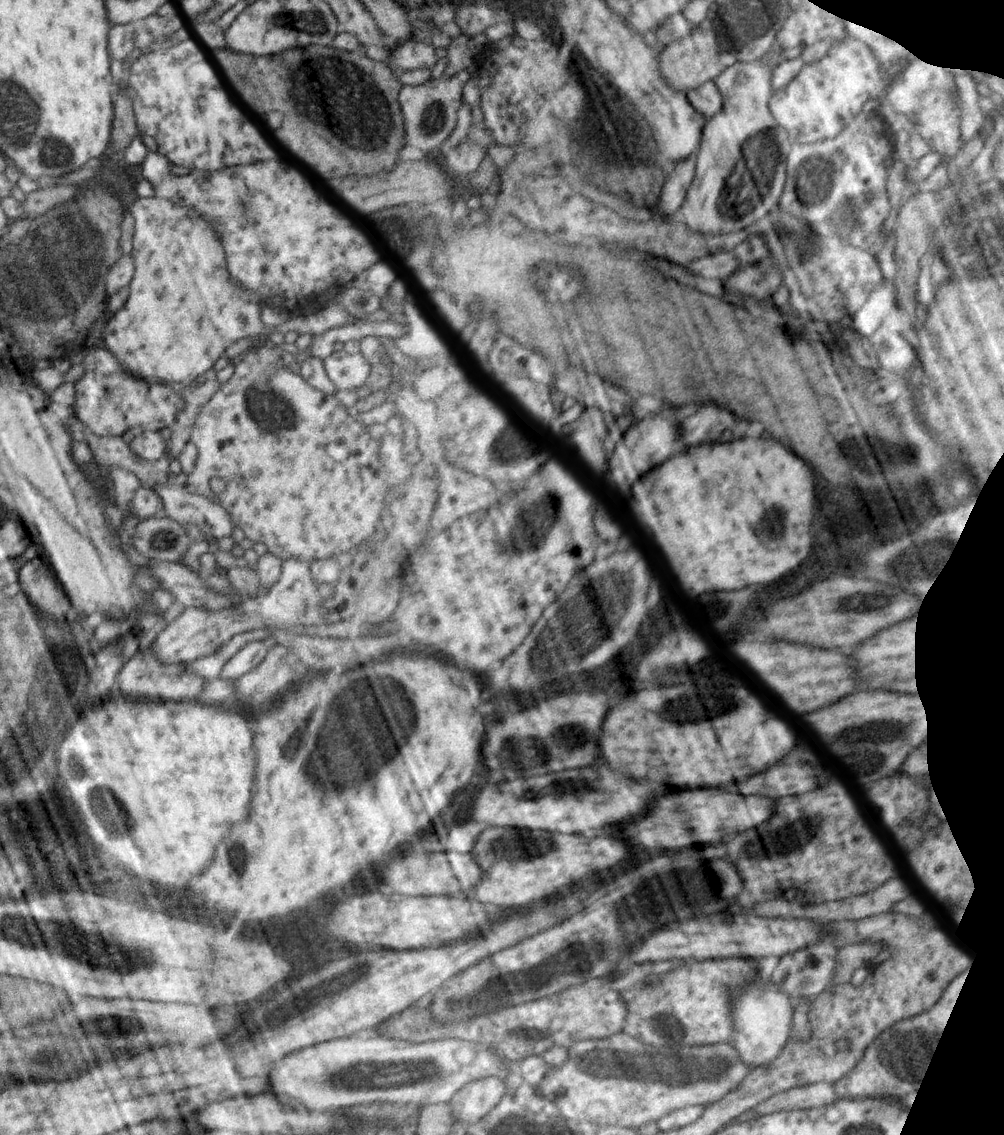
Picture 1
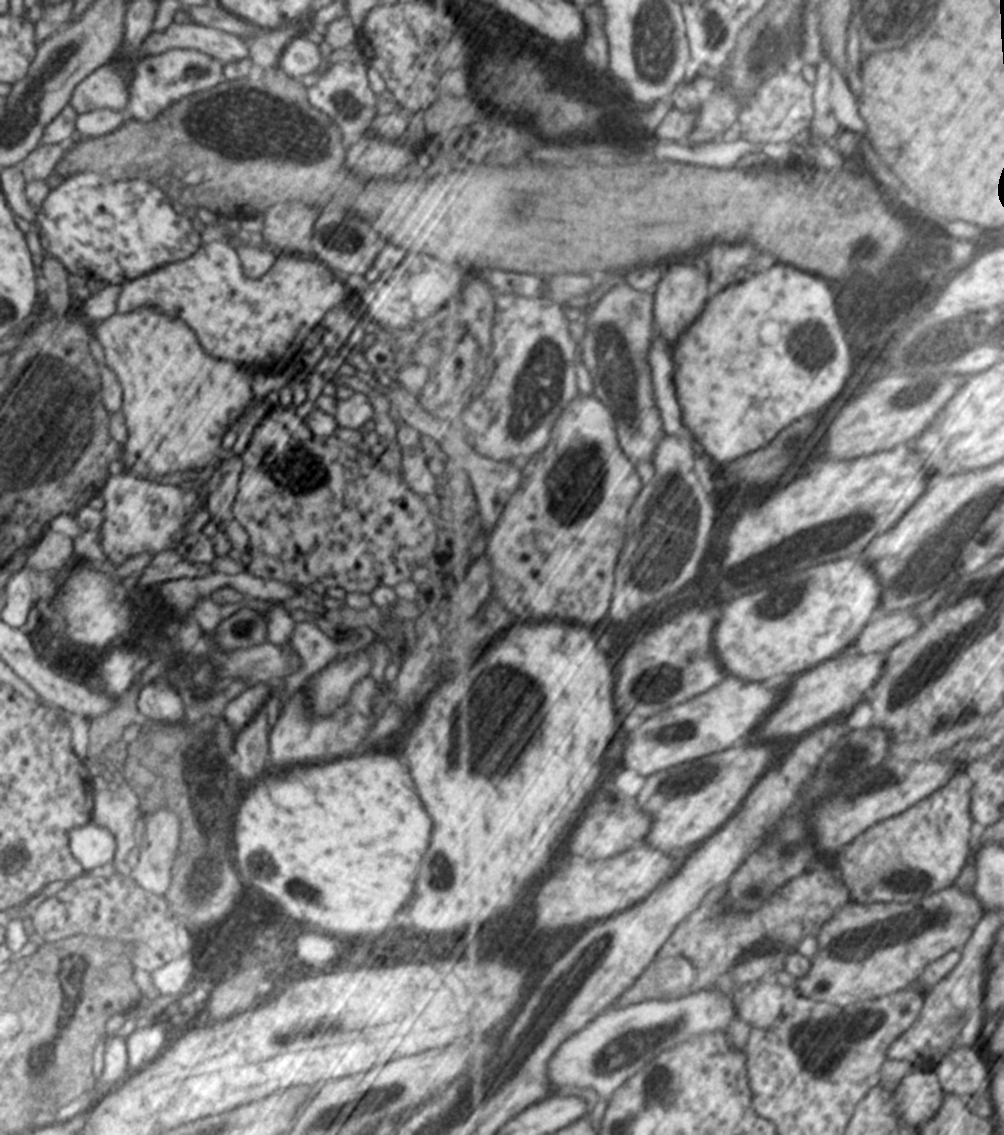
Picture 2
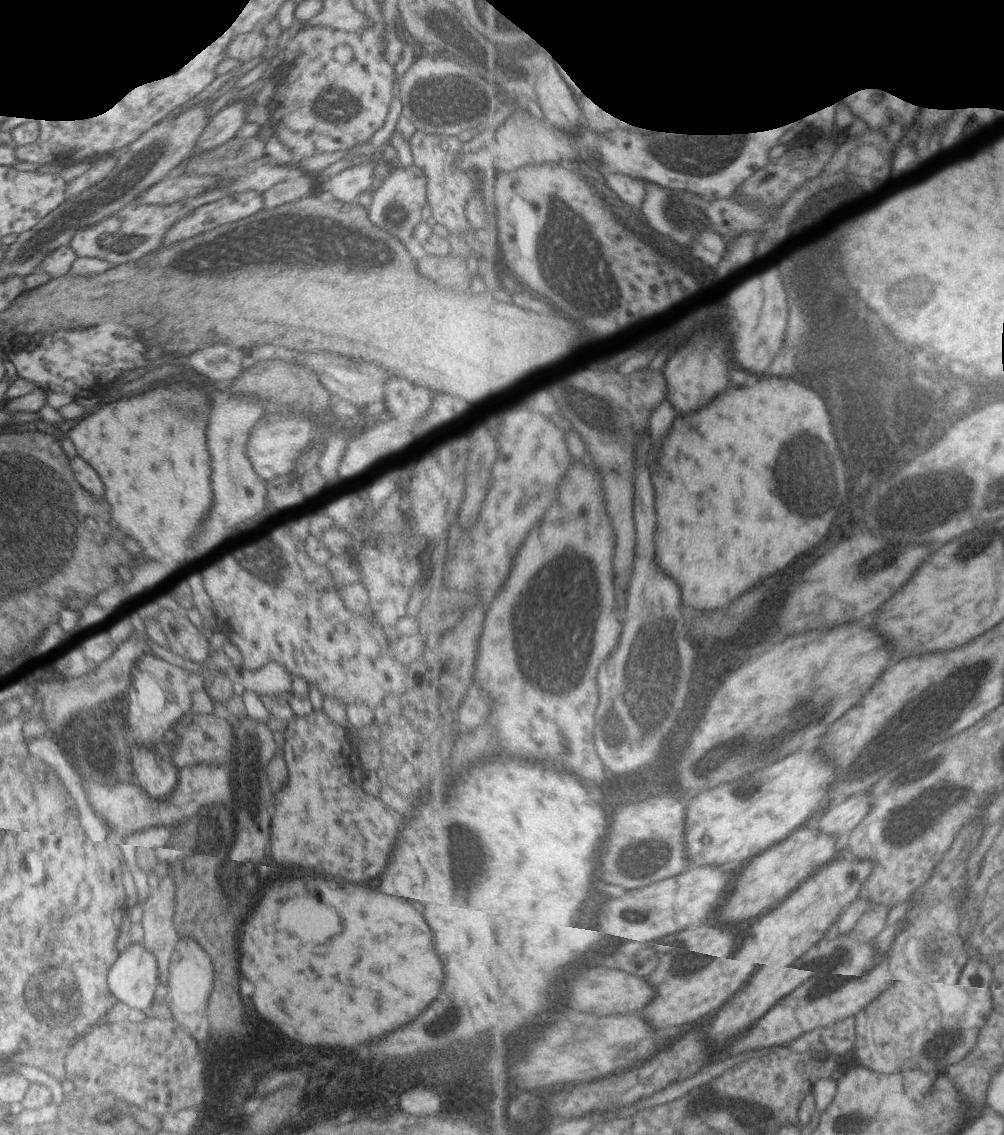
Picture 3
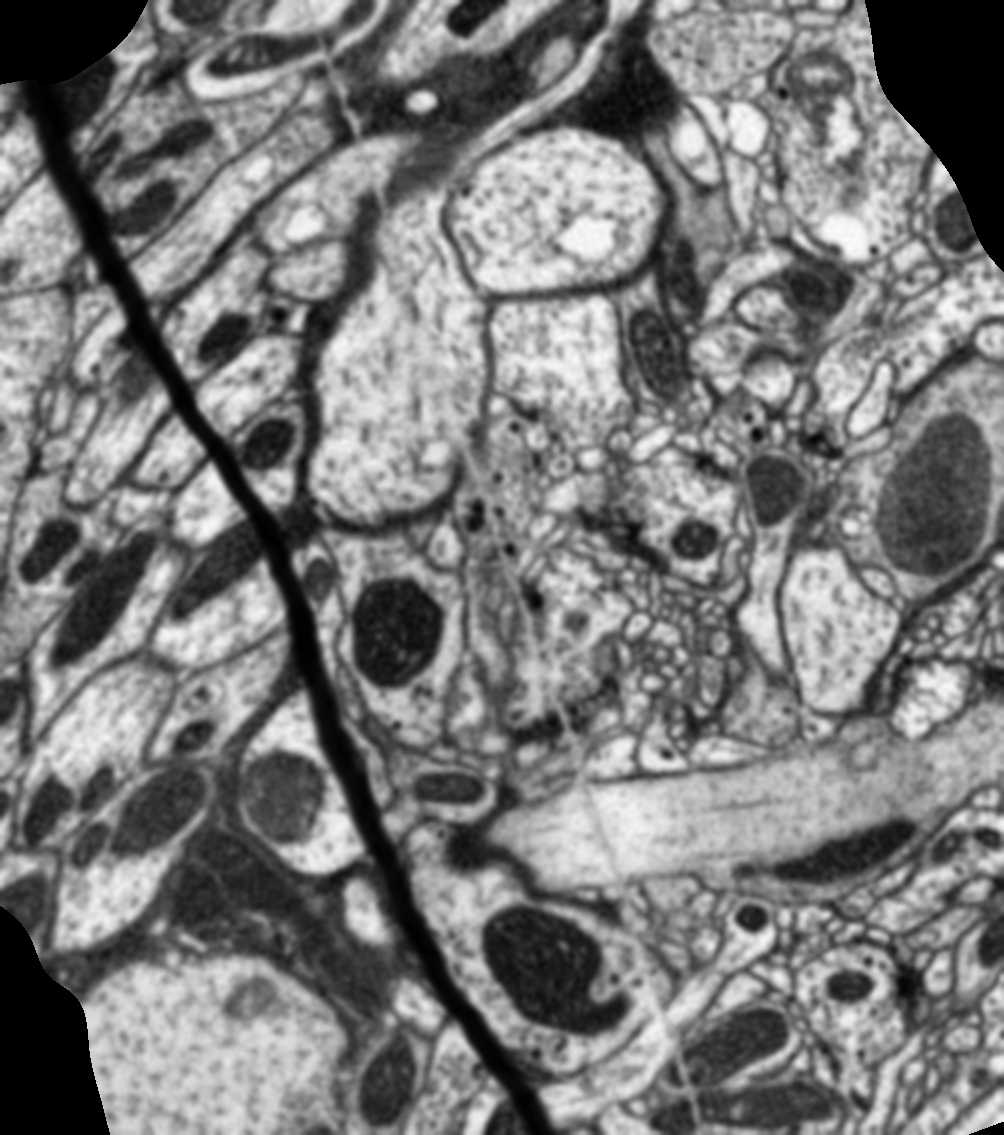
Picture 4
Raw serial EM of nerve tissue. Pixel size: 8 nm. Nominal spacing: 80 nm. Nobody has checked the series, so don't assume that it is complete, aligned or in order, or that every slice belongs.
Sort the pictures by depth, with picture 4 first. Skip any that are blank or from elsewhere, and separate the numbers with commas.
4, 3, 2, 1

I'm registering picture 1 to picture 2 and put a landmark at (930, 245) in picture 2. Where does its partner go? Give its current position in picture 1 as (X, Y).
(922, 467)

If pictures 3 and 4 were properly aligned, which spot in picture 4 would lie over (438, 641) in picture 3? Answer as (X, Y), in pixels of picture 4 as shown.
(502, 560)

